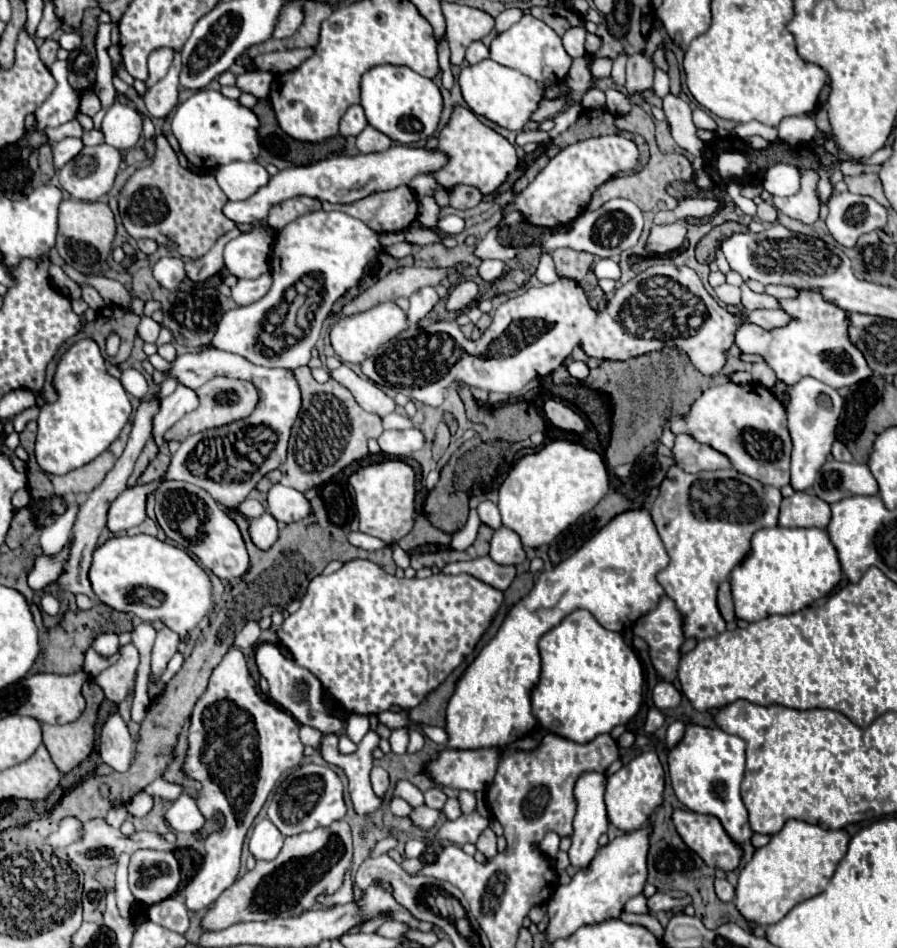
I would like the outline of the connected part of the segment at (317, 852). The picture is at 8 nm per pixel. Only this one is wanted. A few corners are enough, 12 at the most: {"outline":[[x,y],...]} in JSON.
{"outline":[[337,821],[285,837],[227,887],[207,931],[309,911],[351,865]]}

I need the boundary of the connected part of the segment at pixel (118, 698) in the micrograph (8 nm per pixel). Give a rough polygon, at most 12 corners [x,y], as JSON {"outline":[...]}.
{"outline":[[119,647],[119,659],[91,681],[105,697],[121,703],[135,689],[139,651]]}

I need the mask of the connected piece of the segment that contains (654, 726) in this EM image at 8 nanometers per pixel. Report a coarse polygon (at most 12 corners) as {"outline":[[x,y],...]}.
{"outline":[[659,709],[647,713],[645,731],[655,733],[665,717]]}

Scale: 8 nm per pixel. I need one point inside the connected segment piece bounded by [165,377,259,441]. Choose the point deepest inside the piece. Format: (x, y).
(222, 400)

